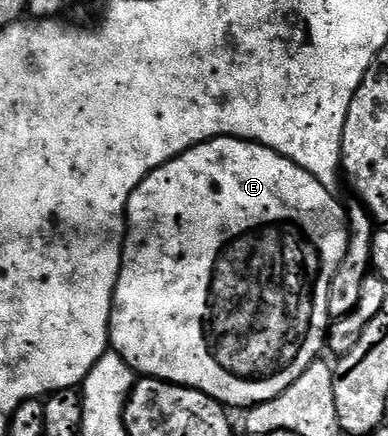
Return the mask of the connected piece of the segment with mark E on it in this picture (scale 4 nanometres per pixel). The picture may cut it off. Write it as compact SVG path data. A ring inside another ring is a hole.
M221 136L203 144L197 144L189 148L184 154L164 162L164 166L152 170L152 174L148 174L148 178L144 178L144 182L140 182L140 186L136 186L136 190L132 190L132 194L128 198L128 206L126 207L126 246L122 250L122 273L118 279L118 289L114 291L114 309L110 315L110 348L121 355L123 360L134 369L139 377L152 380L166 380L170 384L179 384L185 388L195 388L204 394L208 394L212 399L218 400L230 410L235 410L234 408L249 410L256 404L263 404L272 398L276 398L276 394L284 394L284 390L288 390L288 386L292 386L292 382L296 382L296 378L300 378L300 374L304 374L304 370L308 370L311 362L323 355L322 348L324 352L324 345L328 340L328 333L332 323L332 317L328 310L332 282L336 278L338 267L344 262L346 252L350 249L348 212L344 204L342 208L341 202L337 200L338 198L335 193L329 192L316 177L308 174L308 170L296 166L276 150L251 140L241 140L235 136Z

